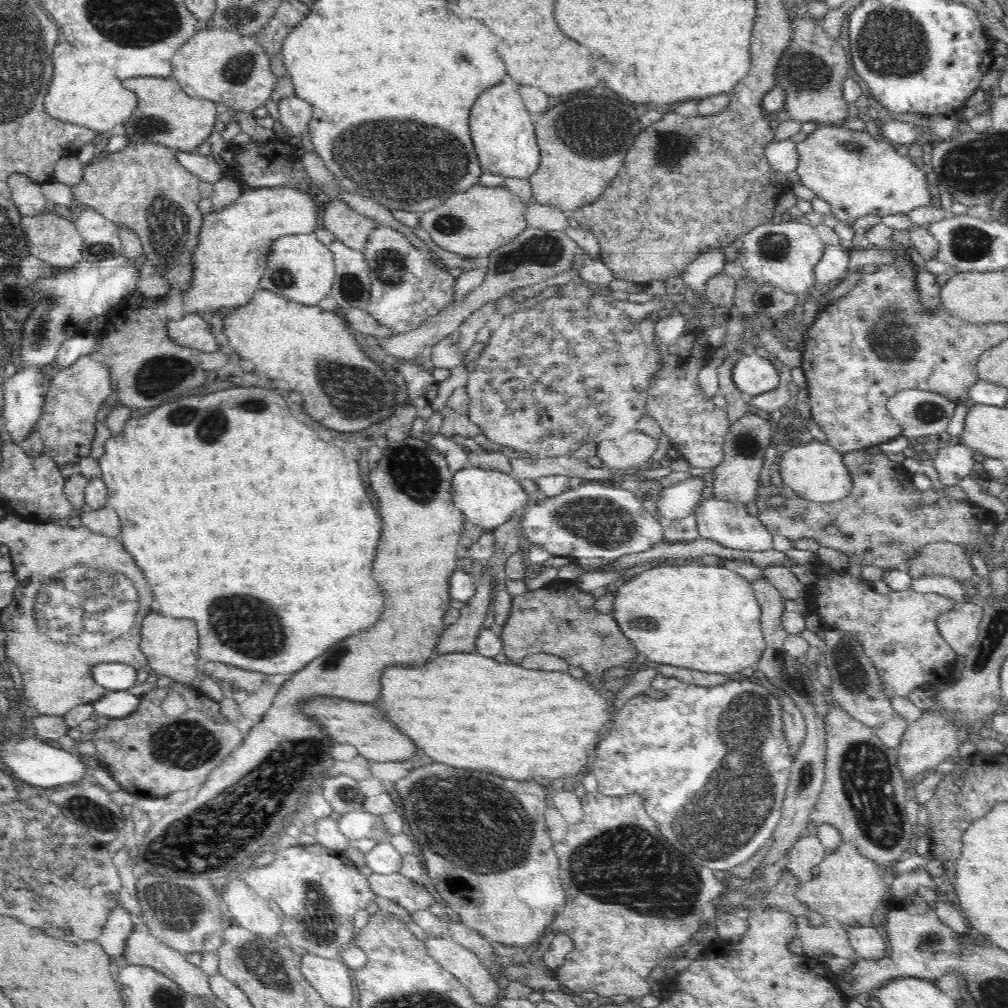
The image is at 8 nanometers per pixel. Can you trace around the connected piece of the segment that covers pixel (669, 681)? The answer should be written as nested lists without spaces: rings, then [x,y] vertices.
[[[660,675],[652,680],[650,687],[664,692],[663,698],[651,698],[645,694],[630,698],[618,711],[618,714],[615,714],[616,718],[614,718],[614,724],[612,724],[608,736],[602,742],[598,742],[600,746],[593,750],[596,754],[592,754],[592,772],[597,780],[597,790],[604,796],[640,795],[646,802],[645,808],[648,816],[658,824],[662,836],[668,838],[668,842],[674,848],[678,848],[678,852],[682,856],[686,856],[688,860],[701,864],[712,871],[731,870],[734,866],[739,866],[752,858],[760,848],[766,846],[781,819],[781,808],[794,760],[794,757],[789,753],[790,749],[783,729],[782,705],[780,705],[778,697],[775,697],[764,686],[755,683],[753,679],[731,680],[718,686],[703,687],[682,682],[679,678],[668,678]]]

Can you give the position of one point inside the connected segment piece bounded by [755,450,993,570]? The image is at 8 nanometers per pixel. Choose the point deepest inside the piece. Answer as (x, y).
(878, 525)

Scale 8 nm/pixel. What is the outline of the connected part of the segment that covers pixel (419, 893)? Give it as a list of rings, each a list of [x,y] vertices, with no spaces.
[[[394,872],[392,875],[373,873],[367,882],[373,893],[382,898],[391,899],[408,912],[428,911],[430,906],[436,904],[425,886],[418,885],[416,881],[400,875],[399,872]]]

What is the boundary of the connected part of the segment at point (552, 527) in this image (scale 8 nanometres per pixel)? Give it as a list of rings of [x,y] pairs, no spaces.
[[[588,481],[578,486],[565,490],[558,496],[544,498],[542,502],[531,500],[522,513],[522,540],[528,544],[540,545],[551,555],[580,558],[606,558],[615,561],[624,554],[646,552],[652,546],[665,541],[663,526],[642,505],[642,500],[636,494],[614,484],[600,481]]]

